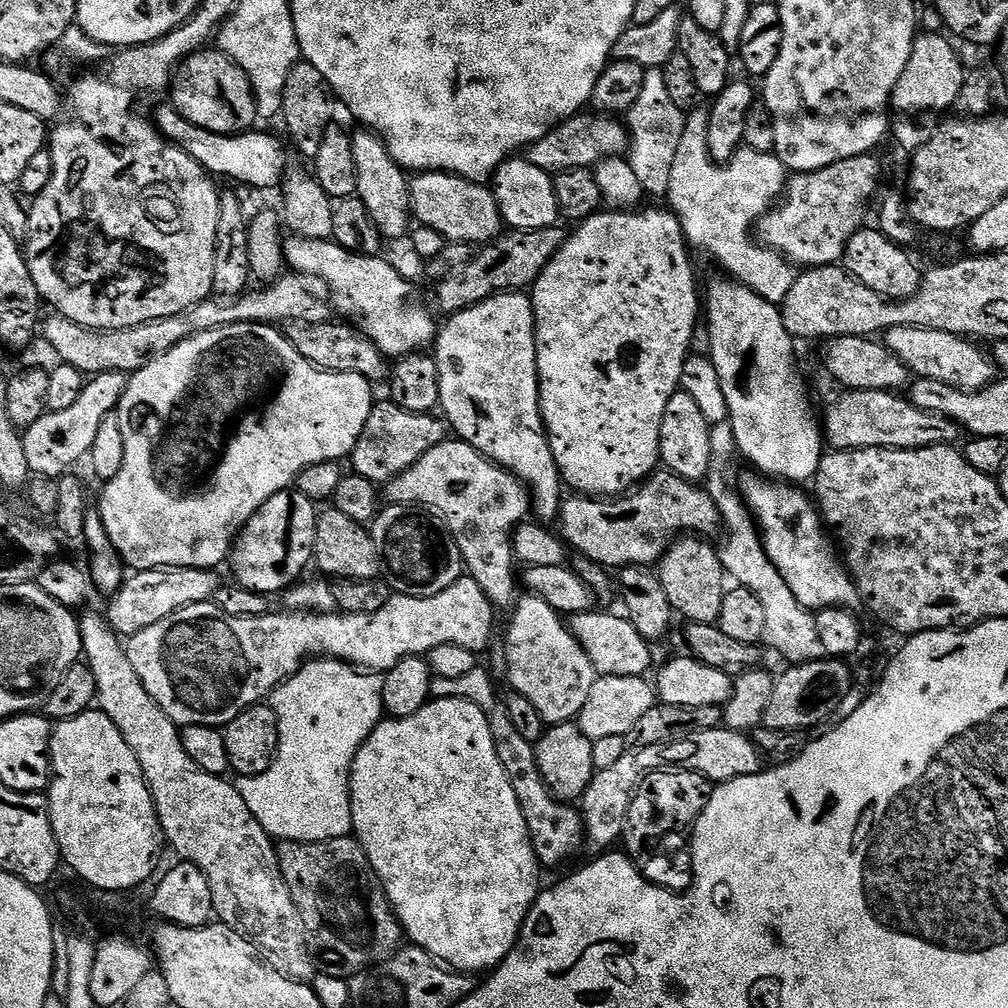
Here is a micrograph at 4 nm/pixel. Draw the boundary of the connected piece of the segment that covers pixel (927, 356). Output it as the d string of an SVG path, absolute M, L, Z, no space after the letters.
M894 326L883 333L882 342L908 367L913 377L921 380L942 382L946 386L961 388L963 392L976 392L986 388L997 379L998 369L991 355L975 348L971 339L946 334L942 330L930 330L918 326Z

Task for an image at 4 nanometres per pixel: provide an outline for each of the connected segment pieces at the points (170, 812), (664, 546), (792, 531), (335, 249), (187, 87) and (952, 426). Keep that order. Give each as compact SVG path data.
M100 613L82 616L79 621L80 637L84 642L82 656L88 668L94 670L99 711L106 713L110 722L118 726L122 738L126 738L126 746L134 750L134 758L138 758L142 774L152 791L156 816L160 820L160 829L164 831L165 841L170 848L172 844L181 861L193 863L206 876L219 923L227 924L259 945L267 959L276 965L276 969L291 980L311 981L317 975L318 965L308 948L308 937L304 934L302 918L294 906L294 898L290 898L290 890L280 873L277 845L266 834L266 830L258 826L258 818L251 804L245 796L238 794L231 779L228 781L224 776L206 774L206 770L202 770L202 766L198 766L198 762L186 754L180 737L181 729L164 713L162 706L150 698L146 686L142 686L142 678L138 678L134 666L130 666L127 647L109 627L107 619Z
M657 470L644 481L633 487L627 494L615 498L597 498L583 494L572 494L561 503L558 517L559 535L574 553L585 560L593 560L595 564L604 565L608 570L621 570L632 565L659 565L665 552L672 547L677 538L685 534L695 534L700 538L712 538L715 532L721 531L720 515L714 498L703 487L693 481L684 480L678 474L667 470Z
M763 474L751 475L739 477L741 495L752 511L756 527L760 529L768 557L782 578L786 578L786 586L794 590L794 598L798 598L798 602L809 610L855 609L855 604L861 603L860 595L843 559L838 555L837 545L824 537L825 525L809 493L807 496L800 492L804 490L787 482L773 482Z
M292 236L284 244L284 255L293 273L324 280L332 291L330 300L335 311L337 308L342 315L353 316L355 327L383 356L403 358L433 347L438 335L433 309L424 308L411 282L404 280L390 261L383 260L383 255L362 256L332 240L307 240L301 236Z
M219 50L208 51L195 52L194 55L180 61L170 85L172 107L178 110L178 114L182 114L182 118L186 118L186 122L194 122L194 126L202 126L202 130L210 130L214 134L239 136L241 132L253 131L255 124L252 123L257 123L258 113L256 110L256 95L252 89L250 78L242 70L242 66L235 64L225 52Z
M878 390L845 391L822 416L822 435L829 449L850 452L858 448L914 450L939 444L955 445L962 436L960 425L944 416L918 410L912 401L895 392Z

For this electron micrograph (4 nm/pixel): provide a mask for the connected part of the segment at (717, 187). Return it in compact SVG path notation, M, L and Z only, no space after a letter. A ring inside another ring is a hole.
M707 111L687 113L678 154L671 167L667 207L680 220L684 238L693 249L701 248L710 259L717 260L725 268L721 269L731 279L754 290L766 298L766 302L779 306L794 287L797 265L772 248L765 248L757 241L753 229L784 195L790 179L789 169L785 168L779 156L743 146L728 163L716 163L706 142L707 125Z

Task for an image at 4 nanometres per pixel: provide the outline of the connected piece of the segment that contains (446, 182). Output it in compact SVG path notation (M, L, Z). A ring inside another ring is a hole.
M422 172L413 175L410 183L412 185L410 190L412 214L419 227L438 230L438 234L442 234L445 241L462 242L473 246L491 244L497 236L501 235L505 222L500 216L498 202L487 183L467 180L461 176L455 176L453 172Z

